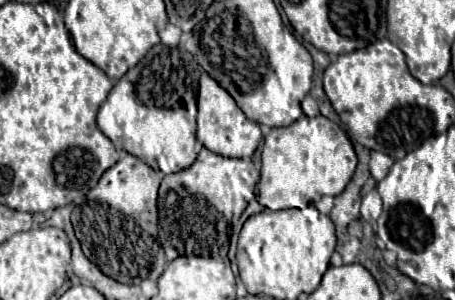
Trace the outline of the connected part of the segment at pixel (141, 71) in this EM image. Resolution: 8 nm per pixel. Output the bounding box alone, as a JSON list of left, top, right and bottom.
[97,45,197,173]

